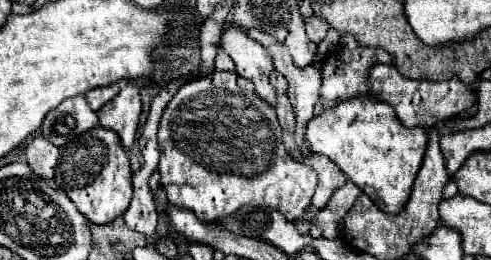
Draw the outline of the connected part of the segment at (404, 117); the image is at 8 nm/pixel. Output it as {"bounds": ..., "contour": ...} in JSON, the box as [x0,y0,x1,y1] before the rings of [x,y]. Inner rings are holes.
{"bounds":[367,64,475,128],"contour":[[[377,64],[369,70],[369,90],[367,96],[373,96],[381,102],[387,102],[395,108],[397,118],[403,122],[403,126],[407,128],[431,128],[437,122],[449,120],[453,116],[459,116],[461,112],[465,112],[469,106],[473,106],[475,102],[475,94],[471,90],[467,90],[467,86],[457,80],[451,78],[447,82],[427,82],[427,80],[409,80],[403,74],[399,74],[399,70],[393,64]]]}

